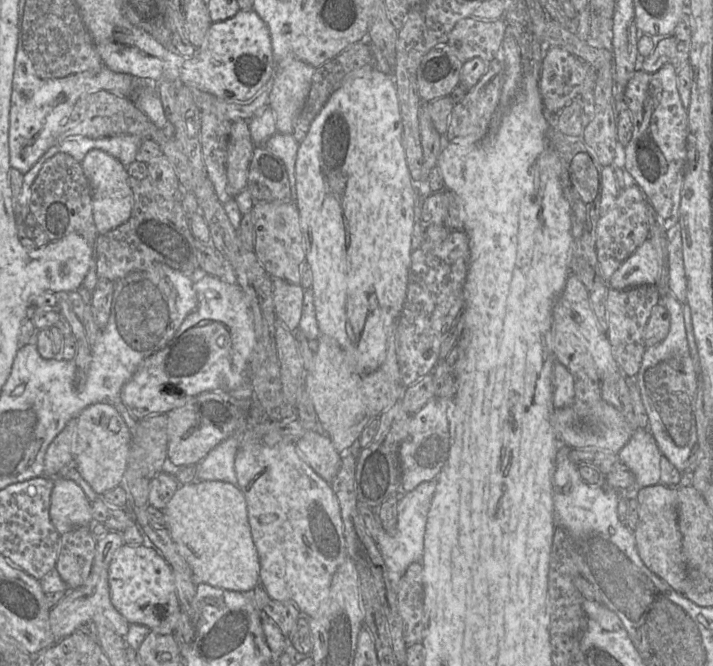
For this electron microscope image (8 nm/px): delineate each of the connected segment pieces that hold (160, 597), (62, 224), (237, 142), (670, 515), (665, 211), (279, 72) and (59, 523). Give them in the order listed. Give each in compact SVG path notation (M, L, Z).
M147 542L142 545L123 544L109 564L108 582L114 607L129 623L145 625L151 631L160 634L172 634L181 606L176 593L173 570L153 546Z
M57 153L41 167L31 186L31 197L27 206L49 241L76 233L94 246L98 232L93 219L92 201L91 185L80 162L68 154Z
M248 120L232 121L227 149L226 174L229 194L233 198L246 189L247 172L254 147Z
M658 483L641 488L635 494L638 502L638 524L634 531L638 554L645 566L682 594L686 569L682 555L682 535L678 526L676 486Z
M667 63L654 73L637 69L623 92L627 108L616 118L617 142L625 148L625 171L653 206L665 231L678 225L687 158L687 110L677 89L677 70Z
M295 56L276 63L268 106L272 109L277 132L292 134L296 118L308 97L315 68Z
M59 475L54 478L50 519L60 535L78 527L92 526L91 502L74 481Z

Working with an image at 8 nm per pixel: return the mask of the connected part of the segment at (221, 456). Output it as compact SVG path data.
M248 415L241 427L217 444L205 458L197 464L196 480L218 480L237 485L234 461L242 434L248 428Z

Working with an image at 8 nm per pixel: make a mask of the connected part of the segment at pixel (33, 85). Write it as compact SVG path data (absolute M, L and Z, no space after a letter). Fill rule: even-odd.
M17 39L9 109L8 148L9 163L23 175L58 141L61 127L80 97L100 90L128 98L156 127L162 129L167 118L156 82L130 74L118 73L103 66L97 72L82 72L58 79L42 79L34 71L29 57Z

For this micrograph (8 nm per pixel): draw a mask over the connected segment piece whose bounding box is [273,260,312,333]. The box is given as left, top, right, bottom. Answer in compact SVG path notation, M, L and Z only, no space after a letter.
M305 260L300 265L300 284L273 278L273 303L276 319L292 333L299 329L304 290L312 286L312 271Z

